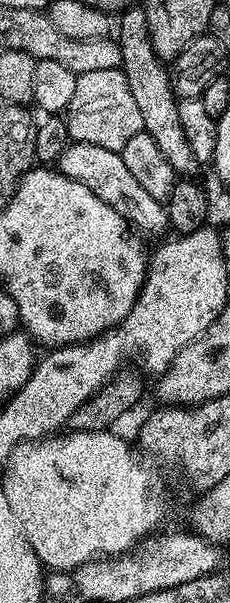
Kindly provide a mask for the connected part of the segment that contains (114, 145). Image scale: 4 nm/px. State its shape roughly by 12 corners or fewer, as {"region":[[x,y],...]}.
{"region":[[122,69],[76,75],[68,140],[122,152],[143,118]]}

